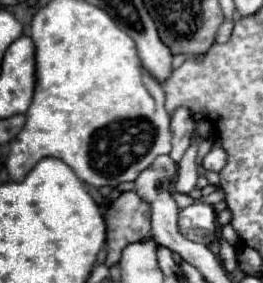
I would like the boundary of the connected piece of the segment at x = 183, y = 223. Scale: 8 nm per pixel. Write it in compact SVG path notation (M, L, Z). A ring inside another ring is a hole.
M193 202L179 212L179 232L193 242L211 244L217 240L217 214L213 206Z

